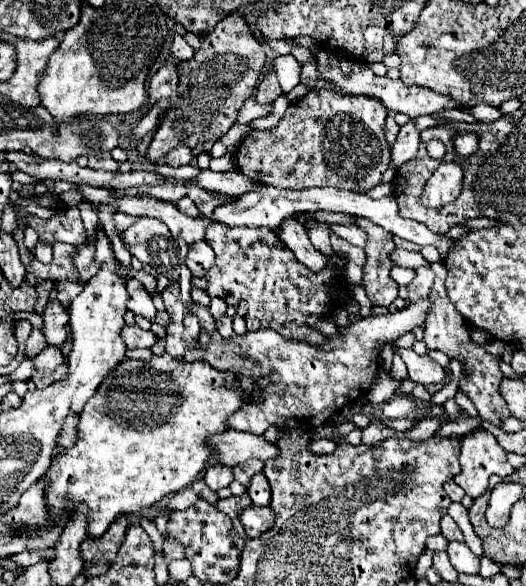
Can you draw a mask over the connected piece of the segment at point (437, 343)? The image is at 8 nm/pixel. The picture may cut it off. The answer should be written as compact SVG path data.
M434 262L432 264L432 270L436 272L436 280L434 280L434 286L430 290L430 302L432 302L432 308L430 308L430 314L426 318L426 326L424 326L424 342L430 350L438 350L438 352L444 352L450 360L458 360L462 364L462 378L458 382L458 388L476 404L478 408L478 414L500 426L502 418L510 416L510 412L506 410L506 404L504 404L504 398L498 396L498 380L502 380L502 372L498 368L498 356L492 356L488 354L482 346L474 344L470 340L470 334L464 326L464 320L462 316L458 314L458 310L454 308L454 304L448 300L446 296L446 290L444 290L444 280L446 280L446 266L442 262Z

